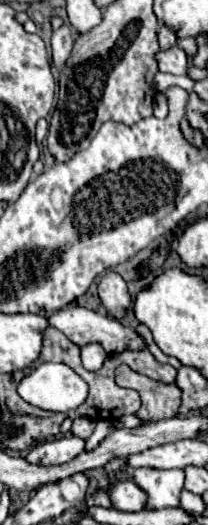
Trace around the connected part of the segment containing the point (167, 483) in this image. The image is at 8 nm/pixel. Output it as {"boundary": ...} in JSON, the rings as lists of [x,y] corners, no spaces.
{"boundary":[[[136,468],[132,470],[132,478],[148,493],[146,509],[176,507],[180,503],[178,499],[184,487],[182,469],[160,471],[160,469]]]}

